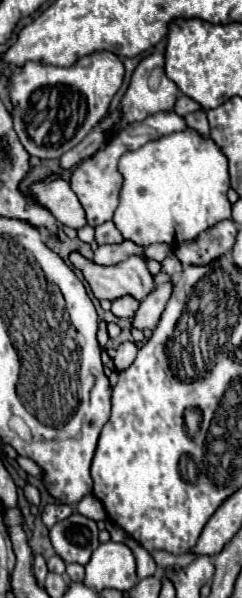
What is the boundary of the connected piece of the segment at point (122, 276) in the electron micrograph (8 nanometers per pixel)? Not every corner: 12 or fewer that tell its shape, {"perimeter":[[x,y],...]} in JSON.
{"perimeter":[[77,252],[69,260],[99,300],[143,300],[153,274],[137,254],[97,266]]}

